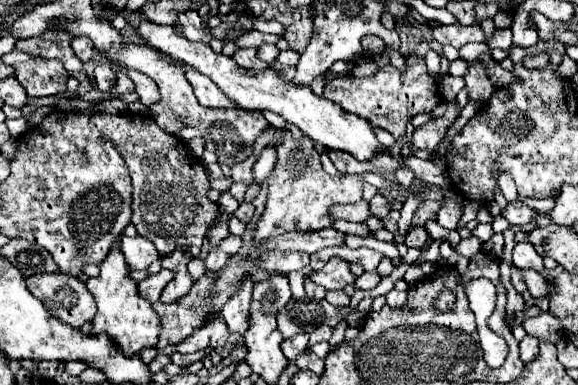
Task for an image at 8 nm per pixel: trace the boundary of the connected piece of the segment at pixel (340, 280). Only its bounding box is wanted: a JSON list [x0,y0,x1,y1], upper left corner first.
[309,257,355,289]

